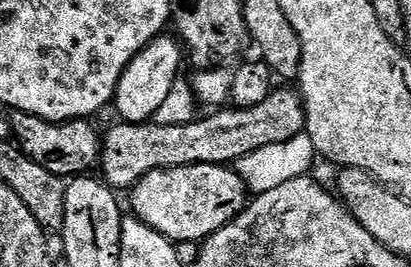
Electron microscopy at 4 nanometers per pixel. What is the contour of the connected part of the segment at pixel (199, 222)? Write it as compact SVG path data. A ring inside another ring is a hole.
M197 163L193 167L152 171L131 188L132 195L132 214L175 244L200 244L223 229L223 225L247 206L245 182L232 166L219 163Z

